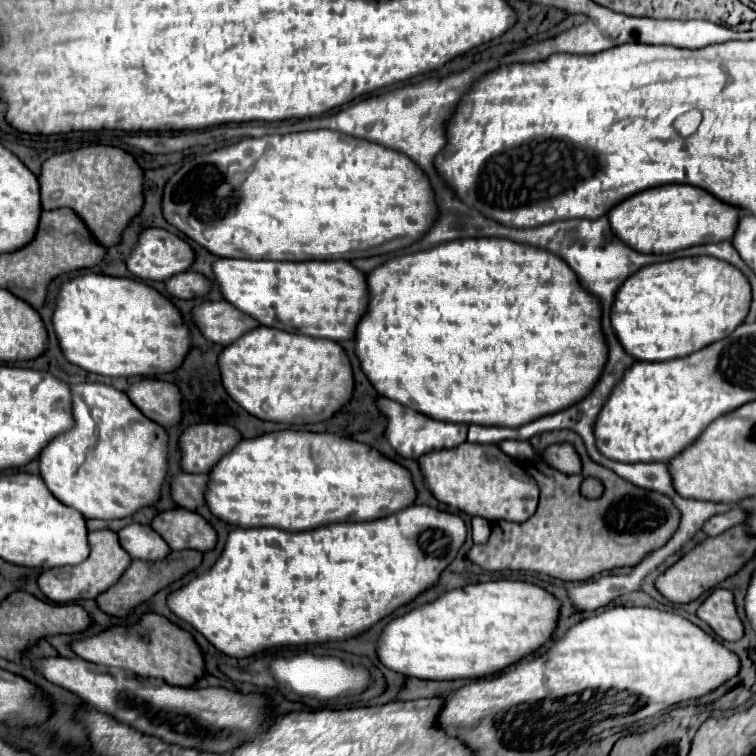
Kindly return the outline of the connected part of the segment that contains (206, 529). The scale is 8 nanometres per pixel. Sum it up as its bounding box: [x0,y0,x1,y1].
[152,507,216,551]

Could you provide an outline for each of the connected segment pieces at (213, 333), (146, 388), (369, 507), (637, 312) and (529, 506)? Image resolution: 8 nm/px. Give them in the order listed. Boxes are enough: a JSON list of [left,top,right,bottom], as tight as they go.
[[192,301,258,345],[126,379,182,425],[204,429,416,531],[612,257,750,361],[418,443,538,523]]

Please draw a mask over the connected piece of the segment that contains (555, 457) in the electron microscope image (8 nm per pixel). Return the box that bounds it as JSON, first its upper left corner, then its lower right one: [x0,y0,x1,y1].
[542,443,580,473]

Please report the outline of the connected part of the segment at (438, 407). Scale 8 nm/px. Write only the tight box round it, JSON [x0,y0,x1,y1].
[354,237,608,427]

